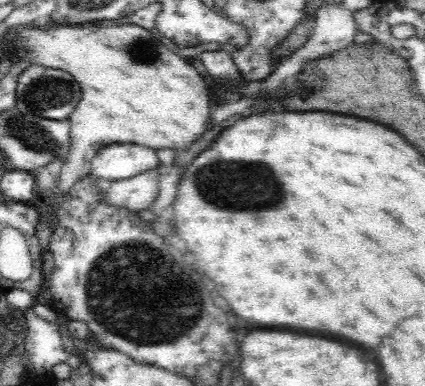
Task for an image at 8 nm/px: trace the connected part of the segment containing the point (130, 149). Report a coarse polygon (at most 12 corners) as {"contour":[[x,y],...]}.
{"contour":[[130,142],[102,147],[91,174],[130,178],[159,163],[155,149]]}

